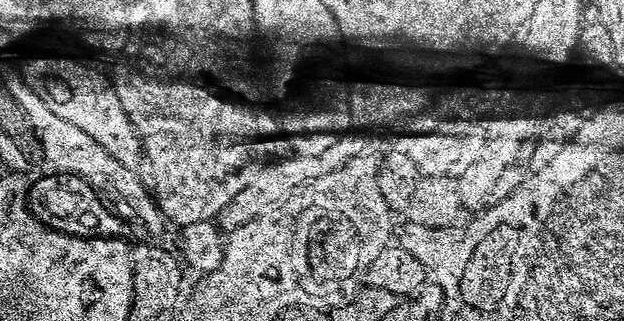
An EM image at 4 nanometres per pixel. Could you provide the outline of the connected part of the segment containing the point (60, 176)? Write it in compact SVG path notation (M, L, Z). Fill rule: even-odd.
M48 173L38 176L28 186L26 205L29 212L39 221L44 222L50 229L61 233L78 236L116 237L129 239L134 224L124 217L114 213L99 193L89 182L70 173Z

